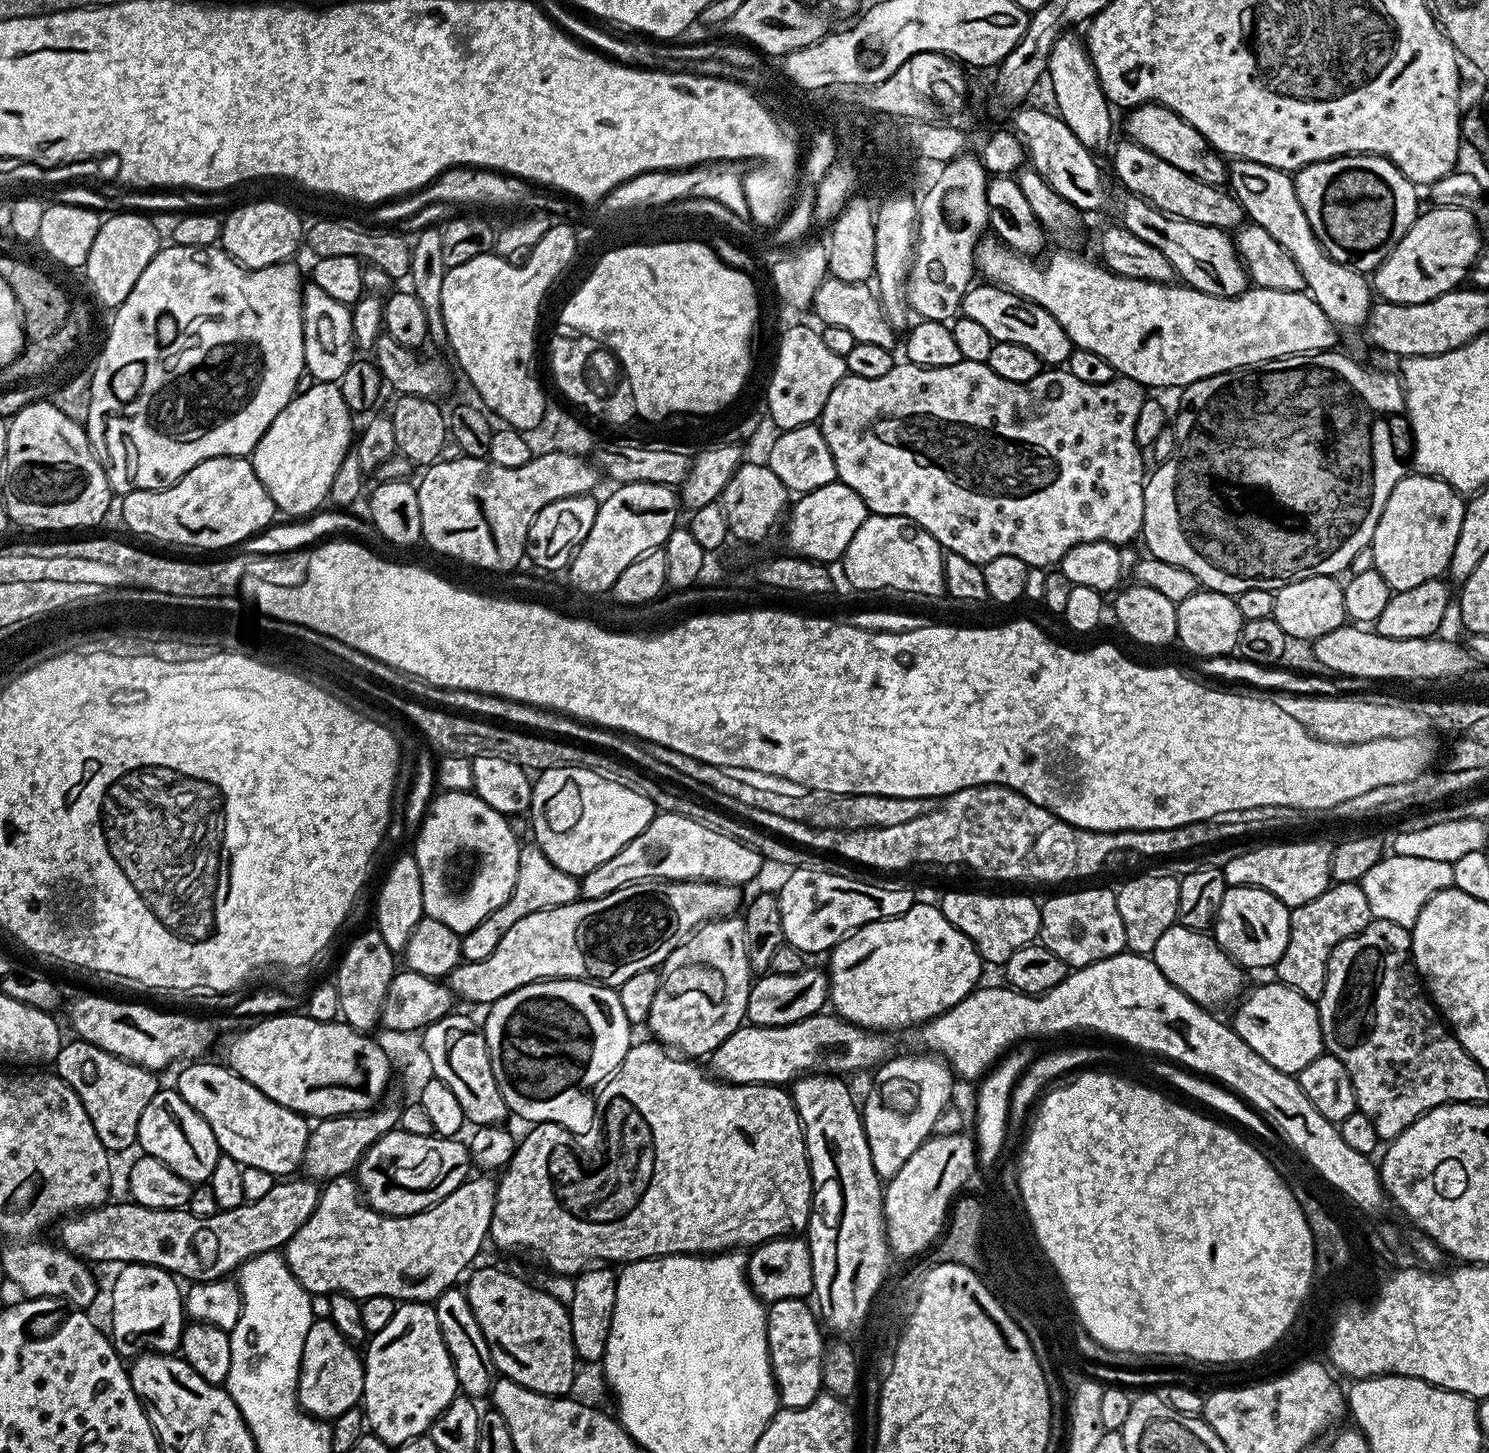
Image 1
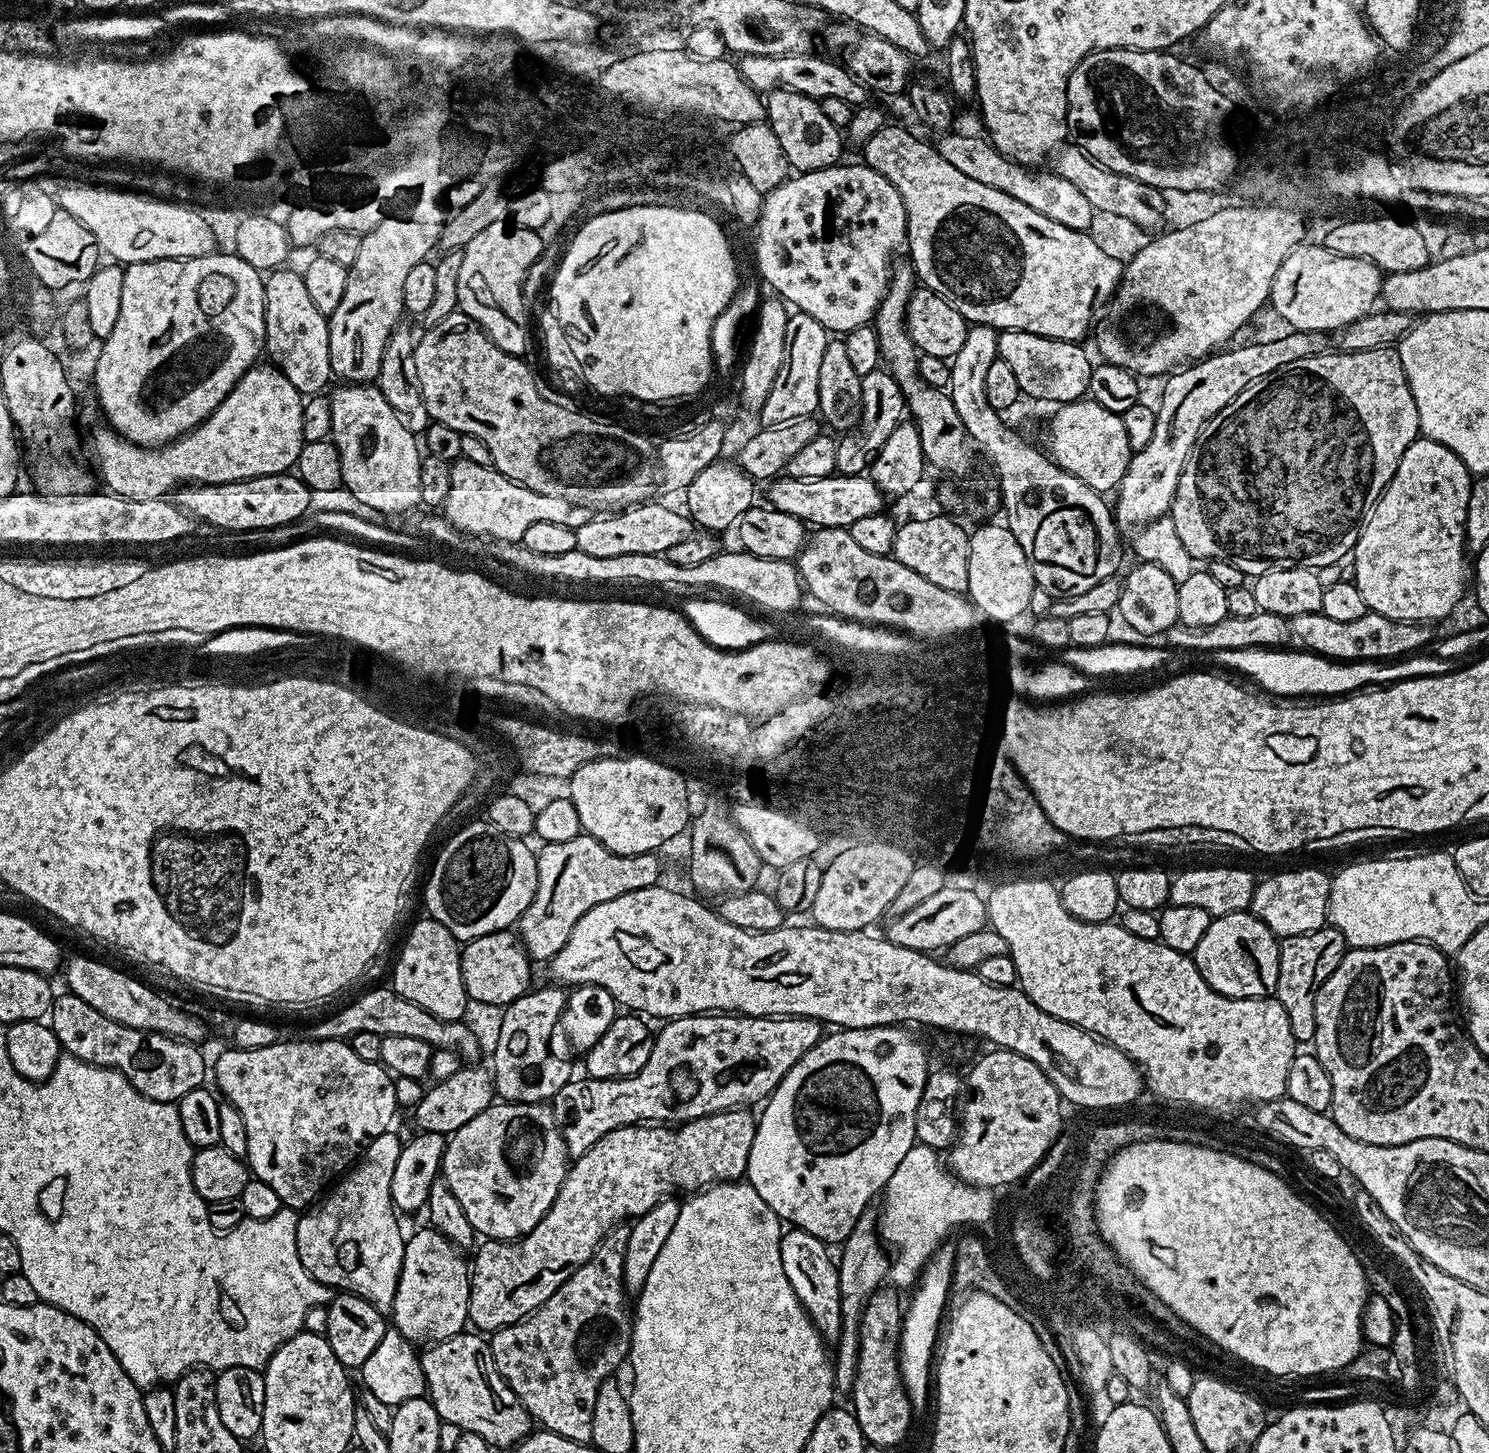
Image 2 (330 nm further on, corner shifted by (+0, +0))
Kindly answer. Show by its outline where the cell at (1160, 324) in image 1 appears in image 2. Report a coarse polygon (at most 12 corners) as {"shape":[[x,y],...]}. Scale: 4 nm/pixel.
{"shape":[[892,122],[917,281],[969,325],[1083,341],[1122,264]]}

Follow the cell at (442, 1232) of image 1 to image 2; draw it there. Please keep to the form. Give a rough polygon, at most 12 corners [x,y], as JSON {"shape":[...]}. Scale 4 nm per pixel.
{"shape":[[805,1016],[669,1019],[638,1074],[568,1081],[569,1157],[610,1130],[767,1101]]}

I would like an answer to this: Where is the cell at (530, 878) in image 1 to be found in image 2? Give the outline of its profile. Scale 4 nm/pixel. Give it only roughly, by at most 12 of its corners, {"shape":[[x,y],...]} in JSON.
{"shape":[[593,836],[544,844],[518,921],[550,962],[578,918],[661,883],[656,852],[614,854]]}

